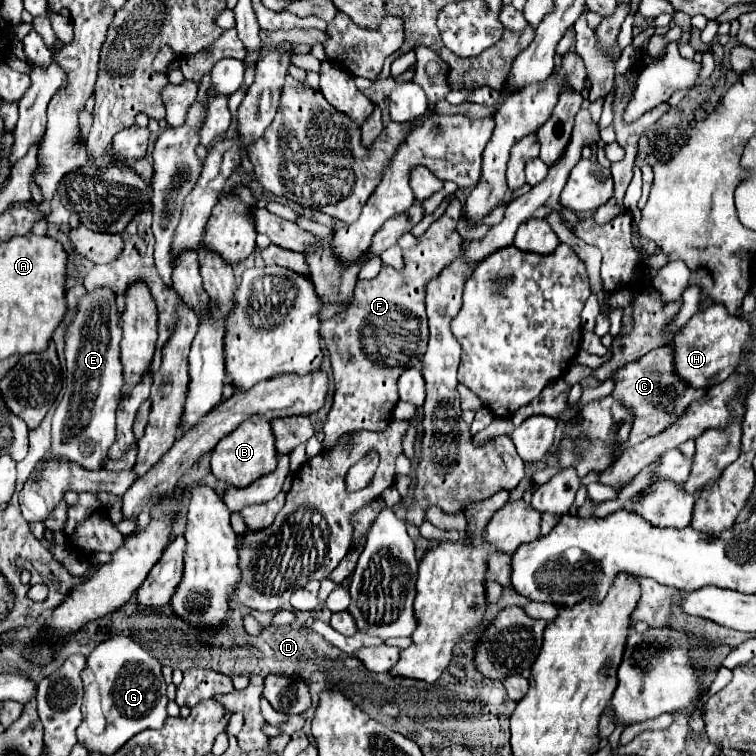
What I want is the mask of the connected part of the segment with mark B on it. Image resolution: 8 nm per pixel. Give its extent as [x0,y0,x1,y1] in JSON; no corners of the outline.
[212,417,278,487]

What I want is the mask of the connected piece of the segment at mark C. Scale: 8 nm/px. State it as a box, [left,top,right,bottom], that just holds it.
[612,347,704,457]

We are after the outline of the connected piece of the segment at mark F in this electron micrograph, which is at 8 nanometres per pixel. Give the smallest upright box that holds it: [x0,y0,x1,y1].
[320,199,462,437]

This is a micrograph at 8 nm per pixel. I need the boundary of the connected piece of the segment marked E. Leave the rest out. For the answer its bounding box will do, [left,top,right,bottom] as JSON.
[44,287,124,471]

